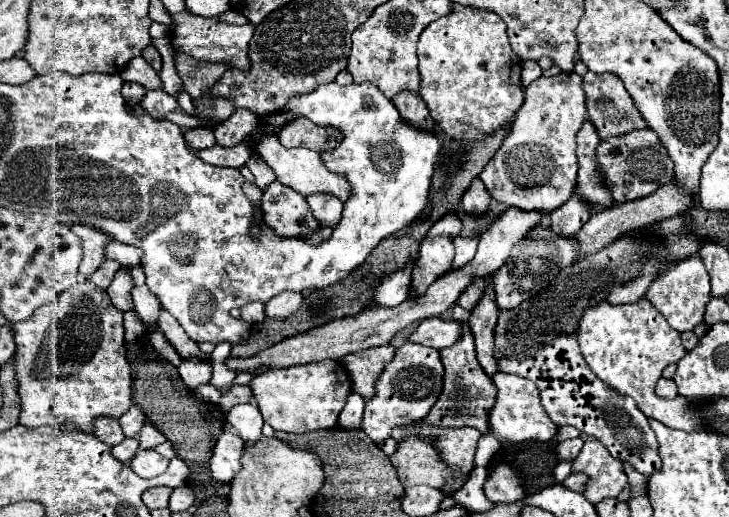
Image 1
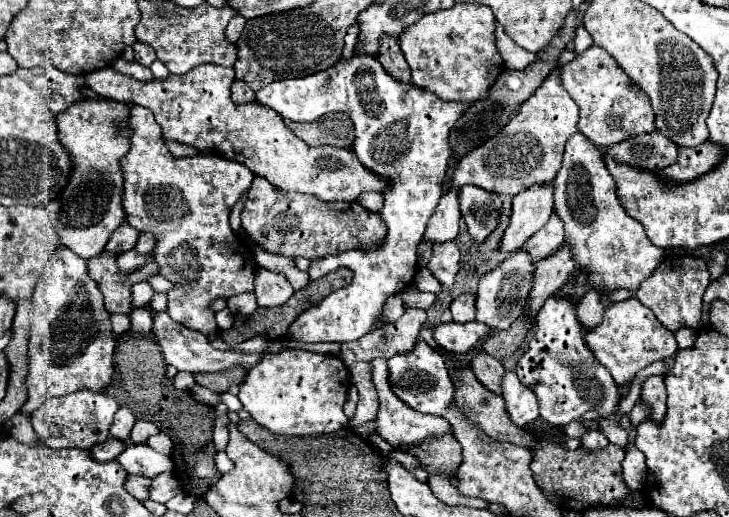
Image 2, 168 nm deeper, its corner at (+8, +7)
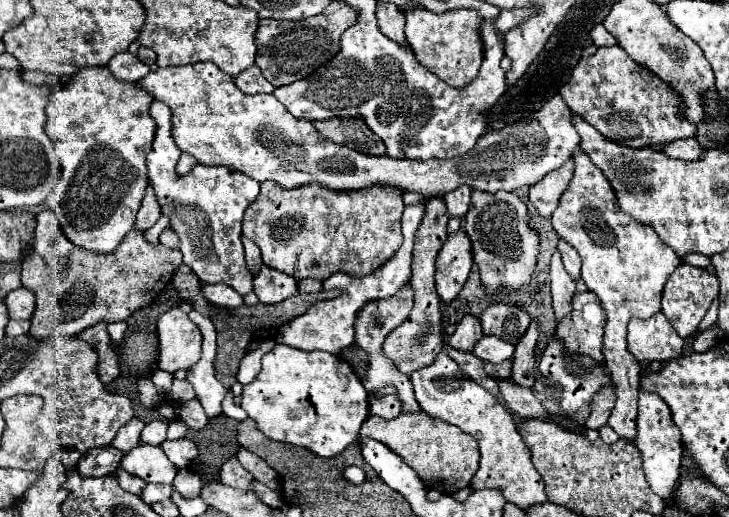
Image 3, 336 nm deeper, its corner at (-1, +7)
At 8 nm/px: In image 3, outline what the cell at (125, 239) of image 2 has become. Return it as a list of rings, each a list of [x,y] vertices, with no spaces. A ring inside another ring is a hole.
[[[147,186],[147,192],[145,192],[145,196],[143,196],[143,204],[141,204],[141,208],[139,208],[139,212],[137,212],[137,220],[135,220],[135,230],[139,230],[139,232],[145,232],[147,228],[151,228],[157,220],[159,220],[159,204],[157,204],[157,200],[155,200],[155,194],[153,194],[153,188],[151,186]]]

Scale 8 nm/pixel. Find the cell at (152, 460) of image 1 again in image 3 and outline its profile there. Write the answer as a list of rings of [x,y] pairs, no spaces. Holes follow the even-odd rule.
[[[141,444],[129,450],[121,460],[121,468],[145,482],[161,484],[171,484],[177,474],[175,464],[163,454],[163,448],[151,444]]]

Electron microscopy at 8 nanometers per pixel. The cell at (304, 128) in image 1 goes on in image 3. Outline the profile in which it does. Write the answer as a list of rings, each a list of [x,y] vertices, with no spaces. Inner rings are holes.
[[[329,118],[313,122],[313,126],[319,134],[323,134],[327,140],[335,144],[343,144],[361,154],[373,154],[373,156],[385,154],[385,144],[375,132],[371,132],[365,126],[361,118]]]

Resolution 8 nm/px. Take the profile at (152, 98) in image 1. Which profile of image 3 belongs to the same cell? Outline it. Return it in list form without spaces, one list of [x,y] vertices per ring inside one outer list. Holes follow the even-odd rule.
[[[123,52],[123,54],[117,54],[115,58],[111,58],[109,70],[113,72],[113,76],[117,80],[123,80],[123,82],[139,82],[141,78],[145,78],[149,74],[149,66],[143,64],[137,56],[133,56],[129,52]]]

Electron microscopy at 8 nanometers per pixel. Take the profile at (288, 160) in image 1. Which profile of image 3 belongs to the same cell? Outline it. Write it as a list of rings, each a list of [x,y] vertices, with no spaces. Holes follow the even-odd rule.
[[[213,62],[159,68],[155,72],[149,72],[143,80],[139,80],[139,88],[147,90],[155,100],[161,100],[171,108],[173,140],[183,152],[191,154],[199,164],[227,166],[231,170],[245,172],[247,176],[259,182],[273,180],[283,188],[299,188],[311,182],[321,184],[323,188],[329,190],[363,190],[371,186],[391,186],[399,188],[401,192],[423,194],[425,198],[443,196],[463,184],[483,192],[499,192],[499,190],[513,192],[523,186],[537,184],[545,174],[563,166],[563,162],[567,162],[567,158],[571,158],[579,148],[579,134],[573,124],[573,112],[561,100],[559,94],[547,100],[541,110],[533,112],[517,124],[483,134],[479,142],[463,156],[451,160],[393,160],[387,156],[367,156],[323,138],[309,120],[295,118],[277,98],[273,98],[273,94],[255,94],[255,96],[243,94],[235,86],[233,78],[223,70],[219,70],[219,66],[215,66]]]

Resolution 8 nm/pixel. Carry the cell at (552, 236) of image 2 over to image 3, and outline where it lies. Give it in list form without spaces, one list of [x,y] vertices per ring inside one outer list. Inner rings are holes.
[[[563,238],[557,240],[557,250],[559,250],[561,258],[563,258],[565,270],[567,270],[575,280],[579,280],[579,274],[581,274],[581,258],[579,258],[579,254],[577,254],[567,242],[563,242]]]

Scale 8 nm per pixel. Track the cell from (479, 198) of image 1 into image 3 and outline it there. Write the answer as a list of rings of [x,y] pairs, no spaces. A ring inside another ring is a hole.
[[[473,192],[465,230],[471,238],[473,260],[479,266],[481,282],[489,294],[497,288],[519,290],[529,284],[539,254],[539,238],[529,228],[529,222],[525,204],[513,192]]]

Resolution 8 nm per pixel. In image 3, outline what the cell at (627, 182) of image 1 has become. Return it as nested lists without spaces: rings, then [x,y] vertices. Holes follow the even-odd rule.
[[[683,138],[683,140],[675,140],[669,142],[667,146],[661,146],[661,152],[667,154],[669,158],[679,158],[679,160],[697,160],[703,152],[701,144],[697,142],[697,138]]]

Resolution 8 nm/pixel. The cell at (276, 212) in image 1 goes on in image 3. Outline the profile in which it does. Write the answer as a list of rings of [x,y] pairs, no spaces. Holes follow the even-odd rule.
[[[267,180],[261,182],[257,200],[245,210],[243,234],[261,248],[263,264],[297,280],[325,280],[337,270],[365,276],[383,266],[399,250],[403,242],[401,214],[401,190],[389,186],[335,192],[309,184],[287,190]]]

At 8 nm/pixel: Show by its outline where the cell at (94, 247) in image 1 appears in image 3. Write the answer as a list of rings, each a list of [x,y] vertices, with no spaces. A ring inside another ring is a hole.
[[[93,66],[79,70],[67,86],[59,88],[47,106],[47,134],[55,142],[57,158],[61,160],[61,178],[55,190],[45,198],[43,206],[53,210],[65,236],[79,248],[91,252],[113,252],[125,234],[135,224],[143,194],[147,190],[147,166],[145,156],[151,150],[155,136],[155,122],[149,116],[151,96],[139,90],[137,84],[125,84],[115,80],[107,66]]]

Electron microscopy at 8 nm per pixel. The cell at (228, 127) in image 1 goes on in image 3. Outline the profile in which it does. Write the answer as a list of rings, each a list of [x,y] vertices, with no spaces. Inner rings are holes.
[[[251,66],[251,68],[243,70],[243,72],[235,78],[235,86],[237,86],[241,92],[245,92],[245,94],[263,94],[263,92],[273,92],[273,90],[275,90],[275,86],[271,86],[271,84],[263,78],[263,74],[261,74],[261,70],[259,70],[257,66]]]

